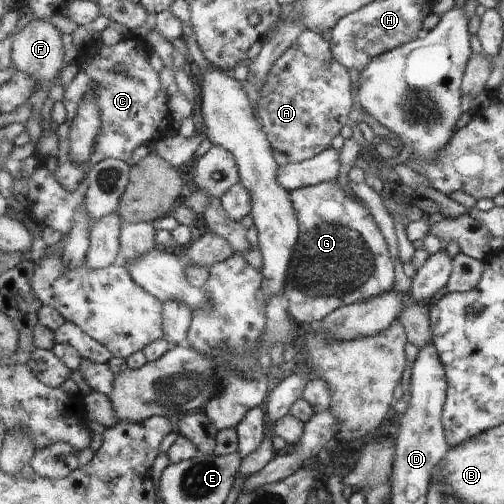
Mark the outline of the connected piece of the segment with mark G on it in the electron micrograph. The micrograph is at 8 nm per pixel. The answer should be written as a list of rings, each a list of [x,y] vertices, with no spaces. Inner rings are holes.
[[[329,180],[290,192],[291,203],[298,212],[301,235],[286,279],[284,296],[287,298],[290,316],[301,326],[320,324],[339,308],[393,291],[395,266],[391,260],[387,238],[375,221],[372,211],[365,204],[361,204],[358,198],[357,194],[356,196],[347,194],[337,180]]]

